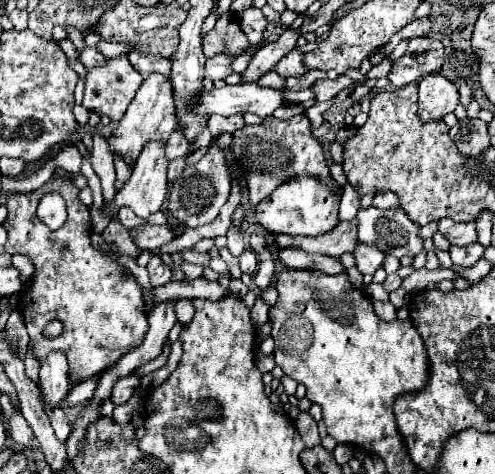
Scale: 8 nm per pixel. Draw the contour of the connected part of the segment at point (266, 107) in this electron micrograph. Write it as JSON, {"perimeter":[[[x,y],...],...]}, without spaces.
{"perimeter":[[[240,83],[240,85],[226,85],[214,91],[200,93],[200,105],[196,109],[198,115],[234,115],[242,111],[256,113],[258,117],[268,117],[284,103],[286,89],[272,89],[260,87],[258,83]]]}

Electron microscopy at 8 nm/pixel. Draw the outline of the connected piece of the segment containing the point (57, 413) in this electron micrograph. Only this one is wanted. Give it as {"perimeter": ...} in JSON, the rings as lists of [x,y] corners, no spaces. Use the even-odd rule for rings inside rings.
{"perimeter":[[[56,407],[56,409],[52,409],[52,411],[46,409],[46,413],[50,415],[50,421],[52,421],[52,427],[54,427],[54,431],[56,431],[56,437],[58,437],[60,441],[66,441],[68,433],[70,433],[70,423],[68,423],[66,413],[64,413],[60,407]]]}

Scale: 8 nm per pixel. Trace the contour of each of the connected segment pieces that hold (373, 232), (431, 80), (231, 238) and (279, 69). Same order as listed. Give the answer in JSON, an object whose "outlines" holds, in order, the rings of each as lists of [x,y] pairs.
{"outlines":[[[[360,209],[358,215],[358,241],[382,249],[386,255],[404,257],[418,255],[422,251],[422,239],[418,237],[418,225],[408,219],[402,209]]],[[[438,73],[426,75],[420,81],[420,109],[418,117],[422,123],[440,121],[444,115],[452,113],[458,105],[458,89],[454,83]]],[[[232,223],[232,227],[228,229],[226,237],[228,237],[228,251],[230,251],[234,257],[240,257],[240,253],[242,253],[244,247],[246,247],[246,237],[240,233],[240,229],[238,229],[234,223]]],[[[294,48],[286,54],[274,67],[274,71],[283,77],[301,77],[307,70],[303,63],[304,53],[299,48]]]]}

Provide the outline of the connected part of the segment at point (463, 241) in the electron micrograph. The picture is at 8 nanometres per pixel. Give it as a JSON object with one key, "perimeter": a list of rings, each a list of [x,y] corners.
{"perimeter":[[[442,217],[438,221],[438,231],[452,243],[452,245],[470,245],[476,241],[476,227],[474,223],[456,223],[450,217]]]}

